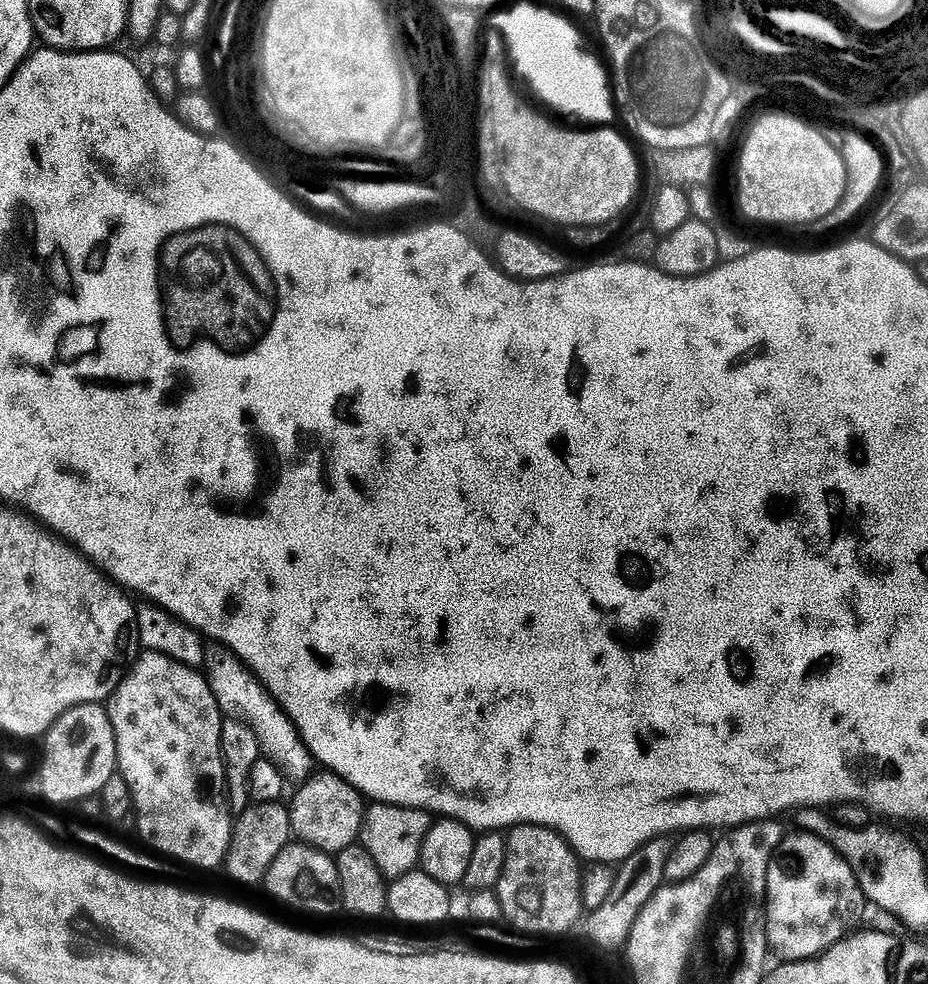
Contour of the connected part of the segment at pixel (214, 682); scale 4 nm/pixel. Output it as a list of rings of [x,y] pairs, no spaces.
[[[212,646],[204,653],[206,679],[221,712],[243,720],[252,728],[260,751],[282,771],[289,781],[303,782],[313,775],[314,761],[294,722],[280,708],[280,703],[264,688],[264,683],[244,665],[229,648]]]

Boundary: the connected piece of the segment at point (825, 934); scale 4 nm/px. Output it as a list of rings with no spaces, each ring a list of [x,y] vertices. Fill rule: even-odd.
[[[808,832],[795,835],[785,835],[768,867],[768,946],[780,962],[810,960],[833,948],[859,925],[866,905],[850,862],[836,848]]]

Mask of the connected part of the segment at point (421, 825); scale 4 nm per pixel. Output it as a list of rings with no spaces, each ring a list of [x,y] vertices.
[[[373,803],[364,813],[364,824],[360,828],[359,843],[378,862],[385,881],[391,882],[402,878],[408,872],[417,871],[422,842],[432,829],[434,820],[429,813],[420,808],[403,808],[397,804]]]

